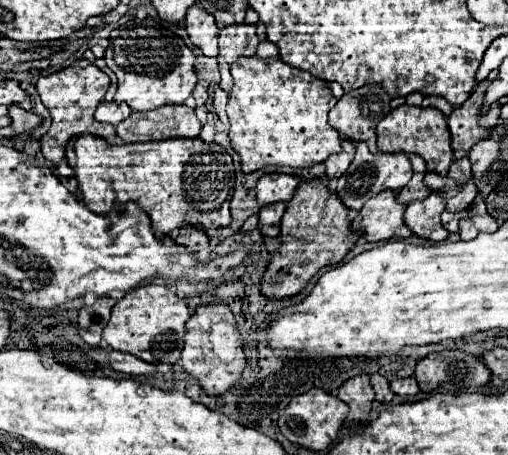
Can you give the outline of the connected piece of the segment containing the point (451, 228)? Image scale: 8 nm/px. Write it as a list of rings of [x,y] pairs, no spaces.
[[[443,211],[443,213],[441,213],[441,223],[445,225],[445,229],[447,229],[449,233],[455,233],[455,231],[457,231],[457,223],[459,223],[459,219],[463,219],[463,217],[467,217],[467,211],[459,211],[459,213]]]

